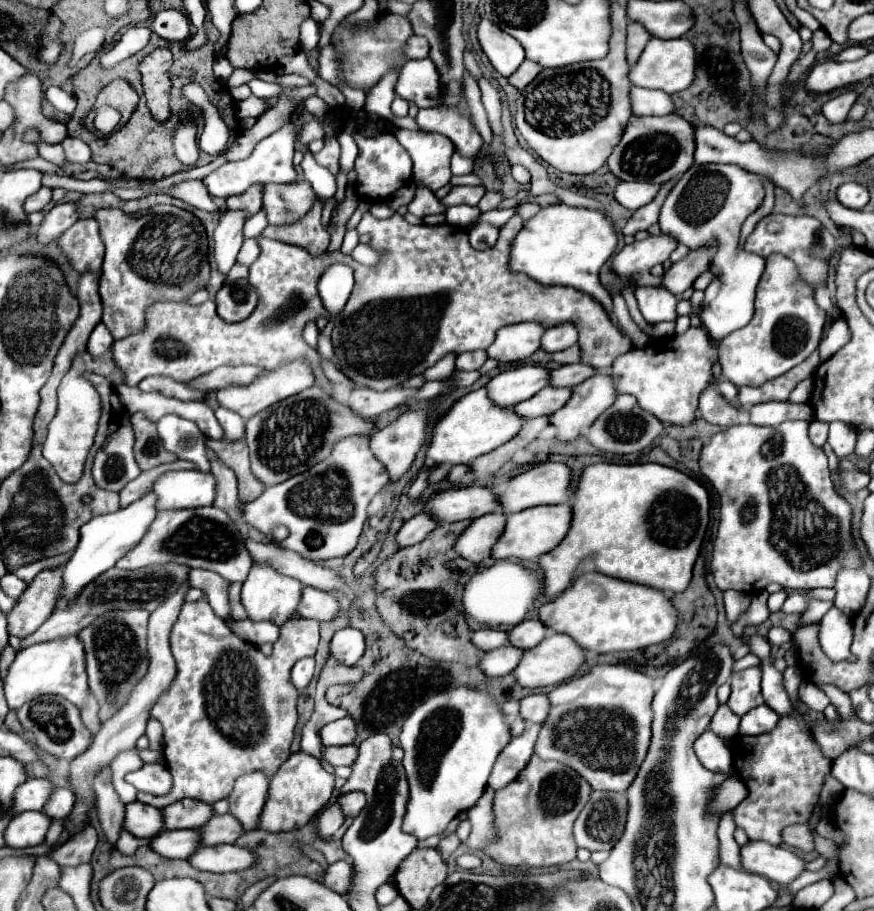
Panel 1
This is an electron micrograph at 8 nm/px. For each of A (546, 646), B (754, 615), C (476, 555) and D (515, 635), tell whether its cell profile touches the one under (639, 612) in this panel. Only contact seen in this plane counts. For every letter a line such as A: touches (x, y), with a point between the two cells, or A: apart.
A: touches (570, 638)
B: apart
C: apart
D: touches (542, 623)

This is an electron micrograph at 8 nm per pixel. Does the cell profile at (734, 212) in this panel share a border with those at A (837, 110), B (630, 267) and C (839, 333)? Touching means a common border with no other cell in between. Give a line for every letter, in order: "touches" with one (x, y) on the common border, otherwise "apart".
A: apart
B: touches (672, 236)
C: apart

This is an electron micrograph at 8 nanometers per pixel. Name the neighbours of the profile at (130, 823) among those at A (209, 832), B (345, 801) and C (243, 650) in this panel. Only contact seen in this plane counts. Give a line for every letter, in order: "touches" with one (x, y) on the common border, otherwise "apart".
A: apart
B: apart
C: touches (148, 804)

